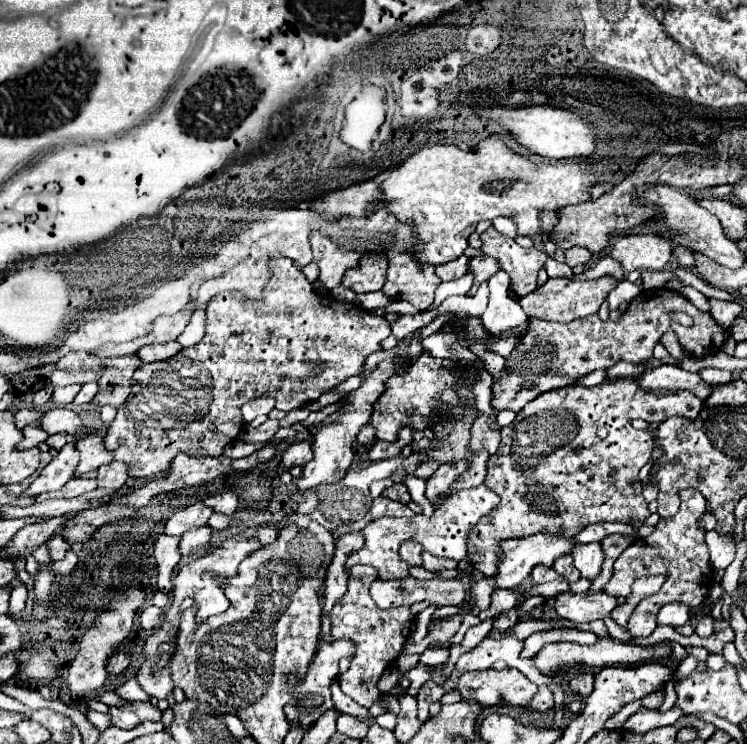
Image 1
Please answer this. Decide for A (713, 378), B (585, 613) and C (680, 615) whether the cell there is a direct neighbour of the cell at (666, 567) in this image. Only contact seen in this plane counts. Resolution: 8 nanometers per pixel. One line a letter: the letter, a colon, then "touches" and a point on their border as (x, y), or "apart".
A: apart
B: touches (609, 594)
C: touches (669, 602)

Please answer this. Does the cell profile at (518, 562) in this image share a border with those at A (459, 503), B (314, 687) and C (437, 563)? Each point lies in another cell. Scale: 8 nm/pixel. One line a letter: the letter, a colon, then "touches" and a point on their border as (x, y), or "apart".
A: apart
B: apart
C: apart

